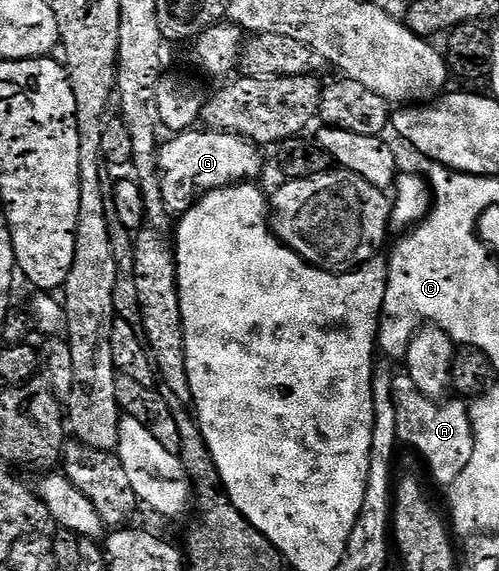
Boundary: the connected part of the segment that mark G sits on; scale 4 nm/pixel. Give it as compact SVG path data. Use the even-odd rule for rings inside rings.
M188 130L170 135L169 141L160 145L157 153L157 171L161 177L163 200L168 205L170 213L184 214L190 206L207 192L214 192L217 188L226 188L234 182L253 182L261 172L262 149L246 136L236 136L233 132L220 130L205 130L197 132Z

